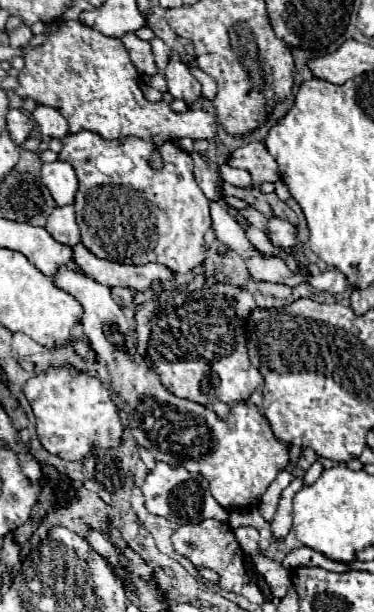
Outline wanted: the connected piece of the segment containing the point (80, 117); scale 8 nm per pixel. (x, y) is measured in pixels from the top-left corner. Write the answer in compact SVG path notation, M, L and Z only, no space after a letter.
M66 21L58 33L48 35L44 45L30 49L24 55L24 61L26 65L20 71L20 85L16 93L20 97L34 99L38 105L58 109L66 117L72 133L86 129L102 135L104 139L136 135L152 139L154 143L190 137L220 145L216 117L208 111L188 109L178 115L166 103L152 103L142 95L138 87L140 75L120 39L106 37L76 21Z

